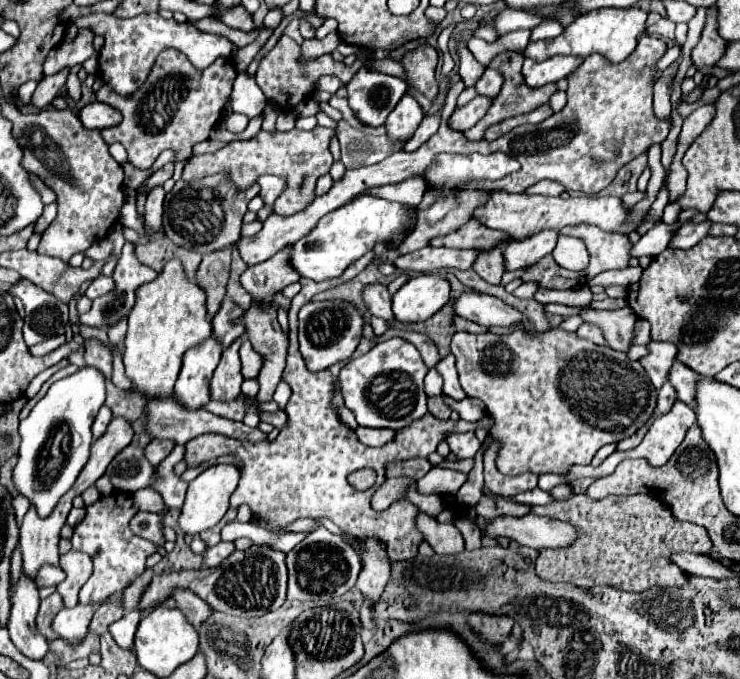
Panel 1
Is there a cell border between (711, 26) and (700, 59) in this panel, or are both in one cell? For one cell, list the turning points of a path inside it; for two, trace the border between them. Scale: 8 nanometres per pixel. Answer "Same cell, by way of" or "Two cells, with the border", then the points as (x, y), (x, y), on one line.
Same cell, by way of (707, 42)

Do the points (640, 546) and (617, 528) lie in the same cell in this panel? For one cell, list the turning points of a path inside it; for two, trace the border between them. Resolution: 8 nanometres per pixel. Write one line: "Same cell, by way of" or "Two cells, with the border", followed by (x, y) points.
Same cell, by way of (632, 531)

